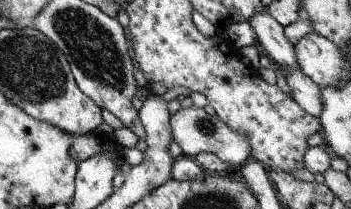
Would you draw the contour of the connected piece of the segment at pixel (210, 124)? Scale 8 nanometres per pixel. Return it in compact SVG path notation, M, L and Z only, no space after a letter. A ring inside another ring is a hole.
M190 106L186 110L178 110L170 118L170 126L172 126L174 141L182 148L184 156L191 158L196 156L196 154L200 154L200 152L213 153L222 162L226 163L232 171L237 171L248 160L253 158L250 140L244 134L236 132L234 128L230 128L217 115L209 116L202 108Z

